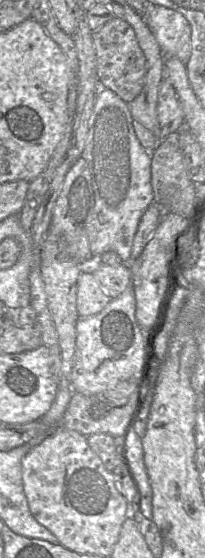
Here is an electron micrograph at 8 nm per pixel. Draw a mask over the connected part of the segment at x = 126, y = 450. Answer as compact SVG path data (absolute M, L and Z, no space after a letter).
M130 426L121 440L124 460L140 494L140 510L149 520L153 520L153 491L144 462L141 438Z

